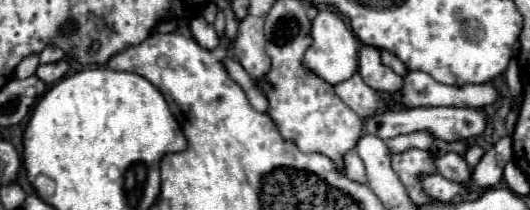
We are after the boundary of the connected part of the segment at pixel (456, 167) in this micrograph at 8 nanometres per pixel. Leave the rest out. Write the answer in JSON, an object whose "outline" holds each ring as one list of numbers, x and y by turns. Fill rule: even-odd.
{"outline":[[447,152,435,160,437,172,453,182,469,182,471,180,471,168,467,166,465,158,457,152]]}

